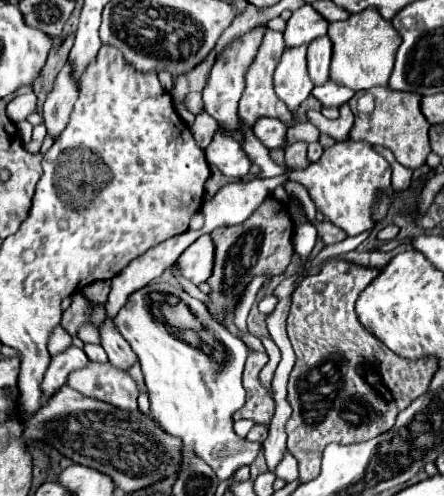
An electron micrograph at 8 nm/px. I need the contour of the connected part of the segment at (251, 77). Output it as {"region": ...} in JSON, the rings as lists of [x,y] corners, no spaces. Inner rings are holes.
{"region":[[[268,29],[268,33],[264,35],[264,41],[258,49],[258,55],[256,55],[256,61],[252,63],[252,69],[248,69],[248,77],[246,77],[246,89],[244,89],[244,95],[240,99],[240,105],[238,105],[238,117],[240,121],[246,125],[246,127],[254,127],[254,123],[262,117],[274,117],[274,119],[280,119],[284,123],[292,123],[294,115],[292,111],[284,105],[284,101],[280,101],[272,89],[272,73],[280,61],[284,53],[284,37],[282,33],[278,31],[272,31]]]}

